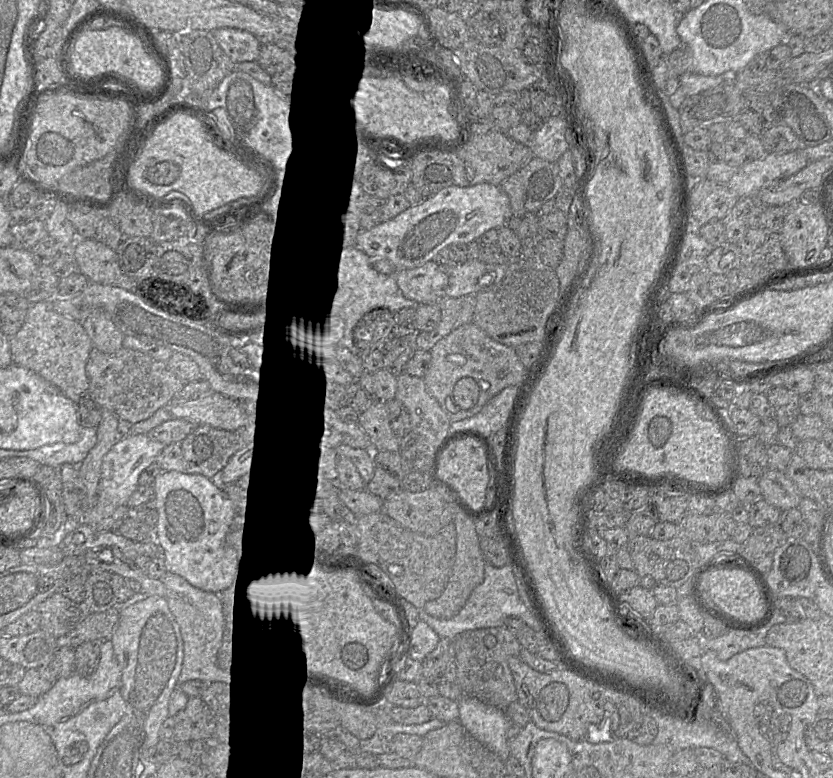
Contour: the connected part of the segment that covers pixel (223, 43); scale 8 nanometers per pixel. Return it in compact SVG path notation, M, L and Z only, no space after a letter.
M234 28L215 29L211 34L233 63L256 61L261 42L253 34Z

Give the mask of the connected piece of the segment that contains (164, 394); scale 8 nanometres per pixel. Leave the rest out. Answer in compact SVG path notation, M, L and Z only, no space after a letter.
M93 347L86 364L88 393L101 409L107 409L119 419L136 424L148 419L158 409L168 405L174 395L185 385L172 372L165 362L149 355L121 348L113 354L105 354Z

